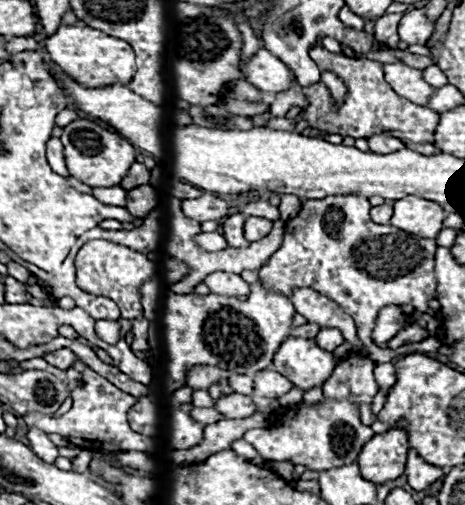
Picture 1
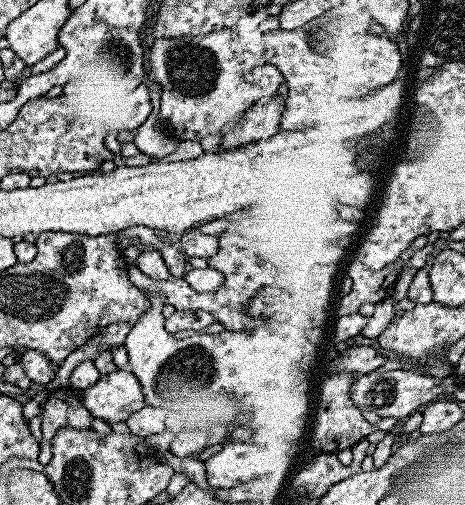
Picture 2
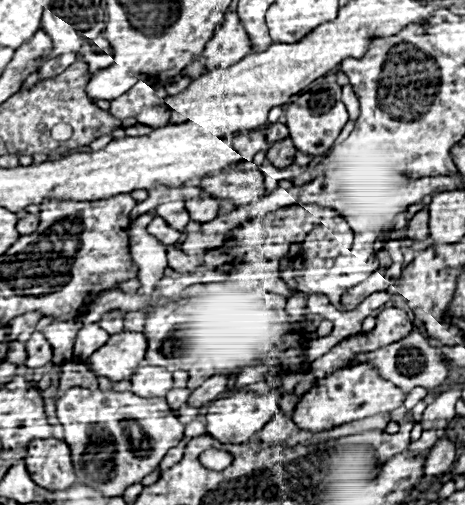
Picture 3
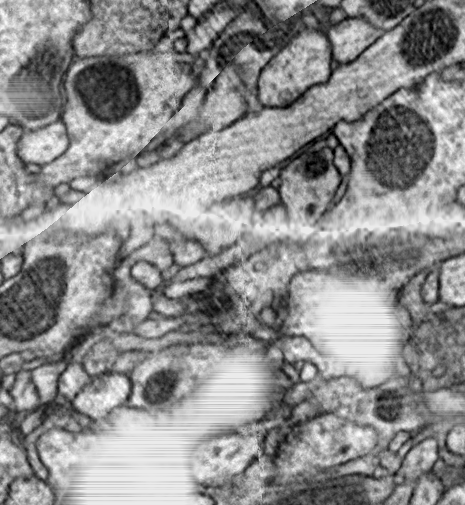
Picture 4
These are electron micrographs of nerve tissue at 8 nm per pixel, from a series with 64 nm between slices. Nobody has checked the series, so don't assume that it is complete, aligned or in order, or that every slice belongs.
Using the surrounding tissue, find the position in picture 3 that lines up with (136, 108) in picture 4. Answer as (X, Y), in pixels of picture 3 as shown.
(178, 22)

